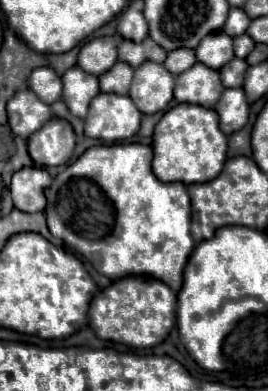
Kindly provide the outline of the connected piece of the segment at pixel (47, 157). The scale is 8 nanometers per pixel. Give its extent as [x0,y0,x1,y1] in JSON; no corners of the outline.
[28,118,76,166]

